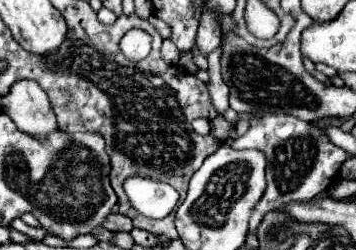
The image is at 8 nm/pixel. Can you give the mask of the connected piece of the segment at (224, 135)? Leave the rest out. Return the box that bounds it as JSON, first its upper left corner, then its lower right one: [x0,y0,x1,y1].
[211,116,233,142]

